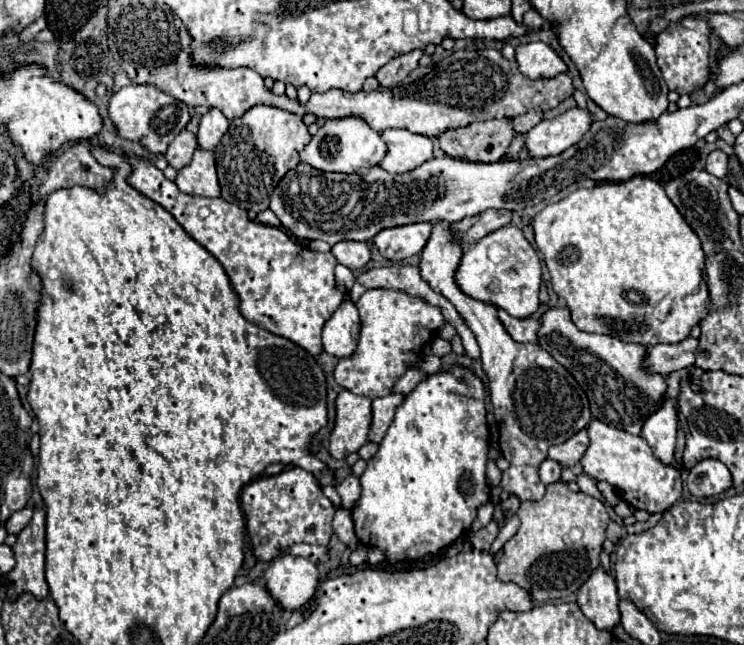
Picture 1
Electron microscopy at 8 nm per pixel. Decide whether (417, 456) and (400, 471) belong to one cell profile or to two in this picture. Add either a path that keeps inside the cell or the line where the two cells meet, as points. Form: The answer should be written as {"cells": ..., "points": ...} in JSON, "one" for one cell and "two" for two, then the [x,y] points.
{"cells":"one","points":[[408,468]]}

